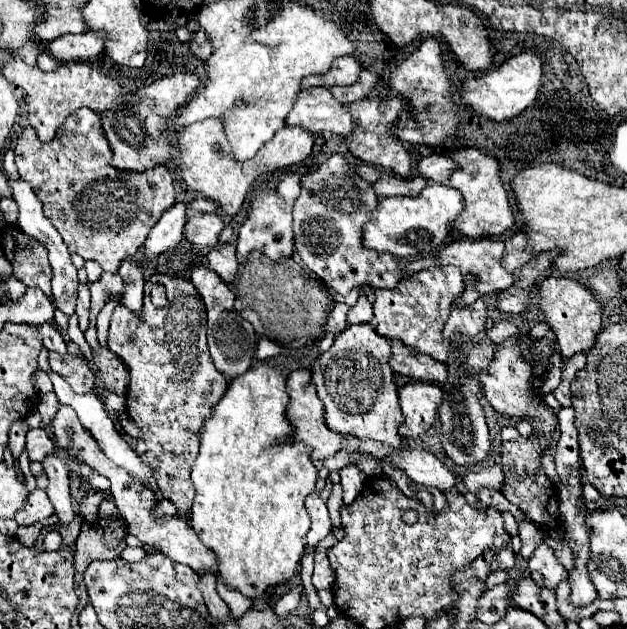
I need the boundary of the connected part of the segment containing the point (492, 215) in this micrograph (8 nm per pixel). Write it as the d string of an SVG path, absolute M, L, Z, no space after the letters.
M456 149L450 153L450 157L458 165L458 169L450 175L450 187L458 189L464 199L464 211L454 219L452 227L472 239L500 235L508 231L514 225L514 213L510 209L508 191L500 181L496 159L484 155L478 149Z

